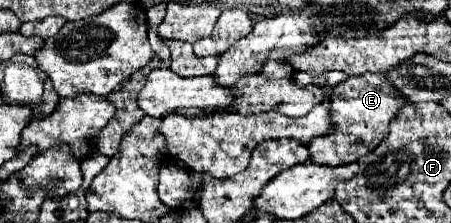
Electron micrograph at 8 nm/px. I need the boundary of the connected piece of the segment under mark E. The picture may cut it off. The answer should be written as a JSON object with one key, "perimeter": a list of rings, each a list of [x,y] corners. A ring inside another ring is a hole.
{"perimeter":[[[383,74],[347,78],[341,84],[337,84],[331,90],[331,108],[329,108],[333,130],[325,136],[323,150],[315,148],[313,152],[313,144],[311,144],[311,160],[325,166],[341,166],[341,164],[357,162],[361,156],[373,152],[377,144],[383,140],[383,136],[387,136],[387,124],[391,122],[391,116],[395,116],[397,112],[399,92],[395,90],[393,94],[391,88],[393,84],[389,84],[389,80],[385,80]]]}

